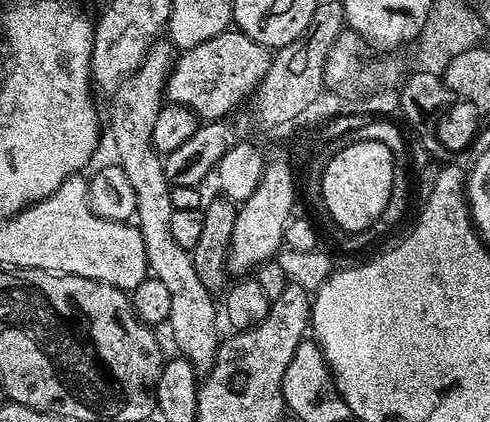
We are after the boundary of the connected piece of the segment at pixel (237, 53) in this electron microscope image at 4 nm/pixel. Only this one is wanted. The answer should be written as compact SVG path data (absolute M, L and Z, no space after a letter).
M231 27L226 32L177 54L170 78L166 80L165 96L173 104L191 109L195 117L203 122L218 121L224 117L222 109L240 104L246 96L249 98L257 90L264 75L268 75L271 56L271 50L266 46Z

